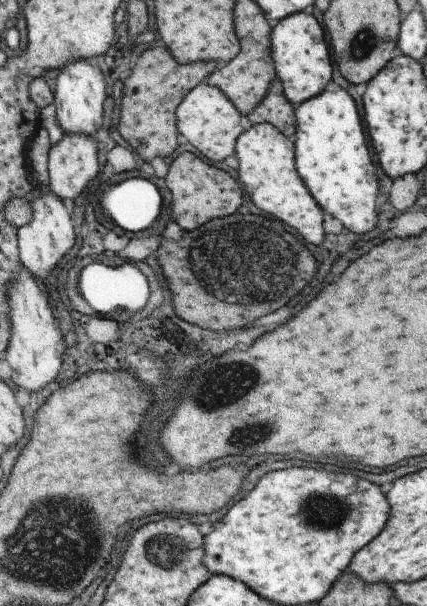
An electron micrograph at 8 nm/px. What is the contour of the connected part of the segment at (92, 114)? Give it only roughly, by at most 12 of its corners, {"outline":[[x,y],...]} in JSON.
{"outline":[[89,61],[59,70],[56,122],[63,136],[93,137],[105,84]]}

